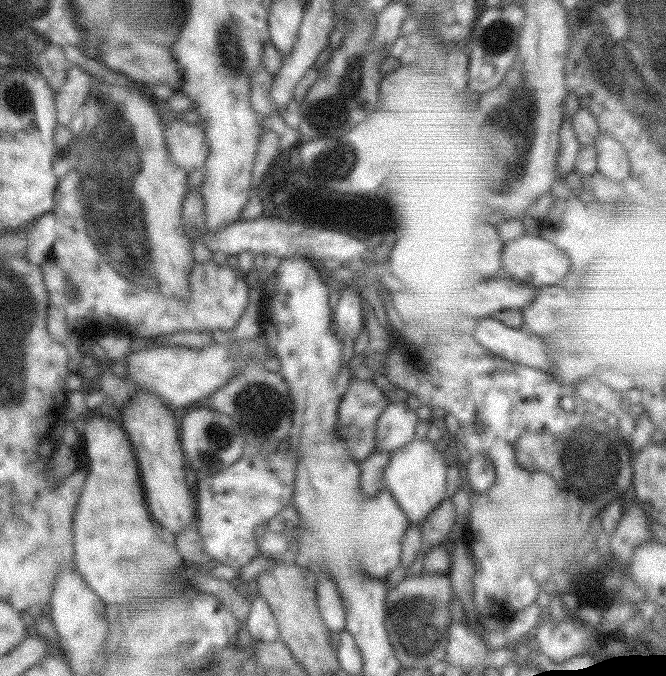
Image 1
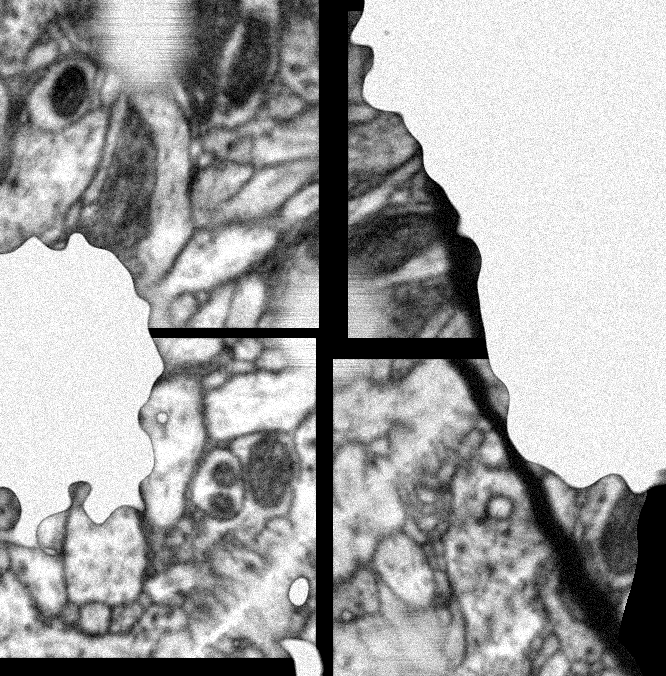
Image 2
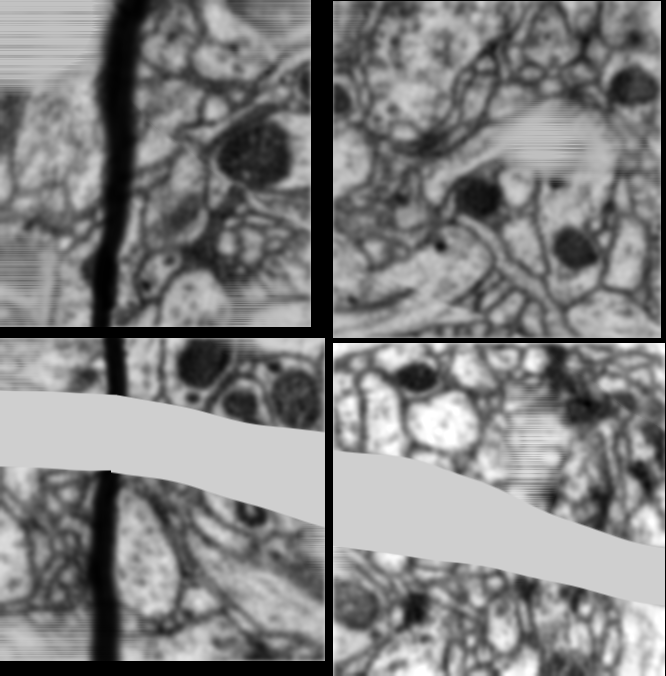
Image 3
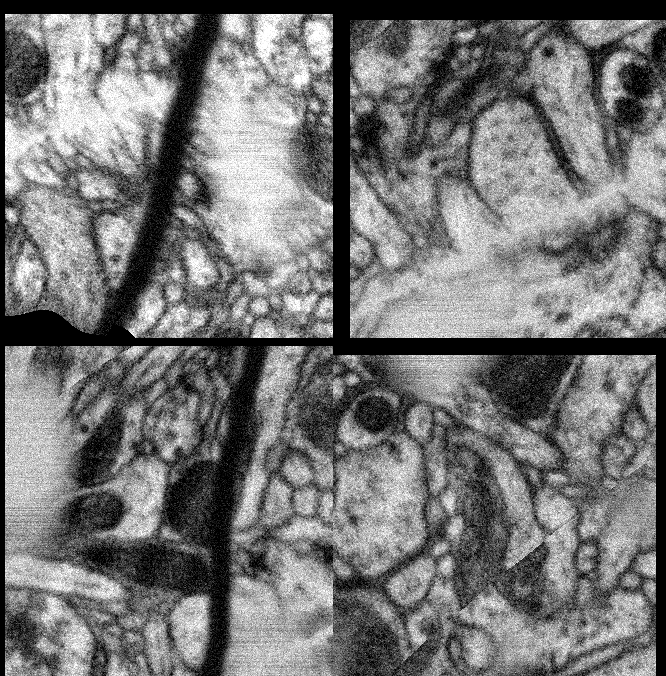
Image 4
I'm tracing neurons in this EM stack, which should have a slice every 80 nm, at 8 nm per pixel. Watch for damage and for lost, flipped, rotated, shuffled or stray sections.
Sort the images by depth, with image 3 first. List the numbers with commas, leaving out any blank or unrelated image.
3, 2, 4, 1

